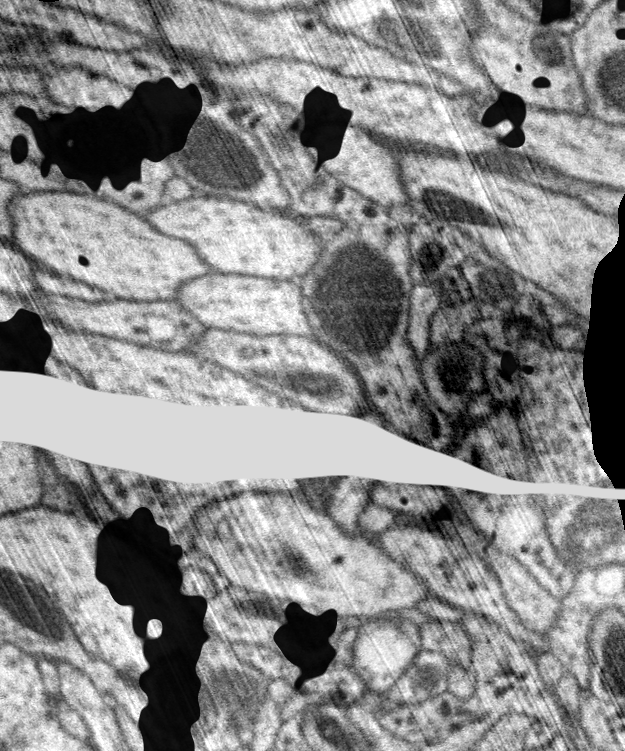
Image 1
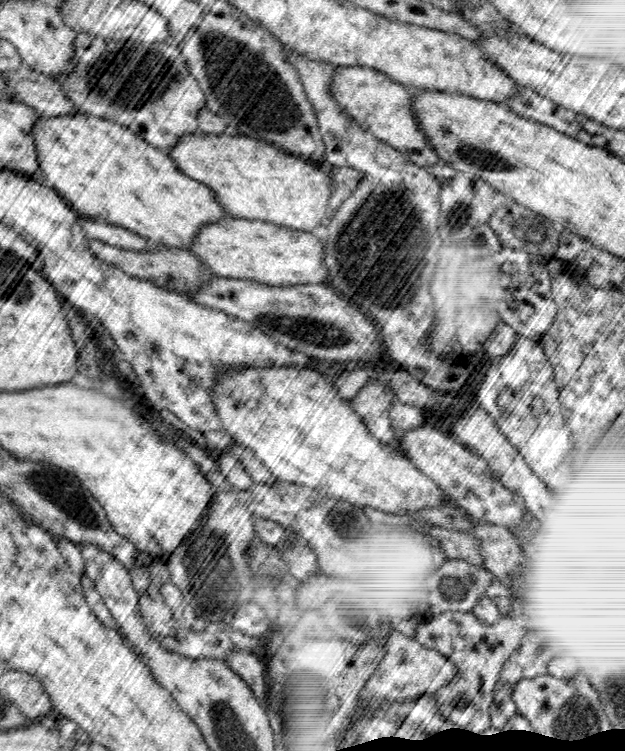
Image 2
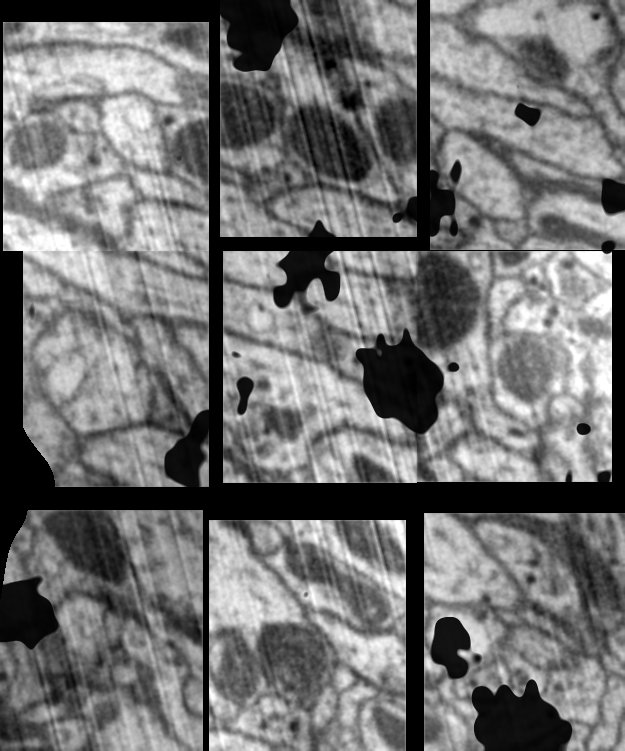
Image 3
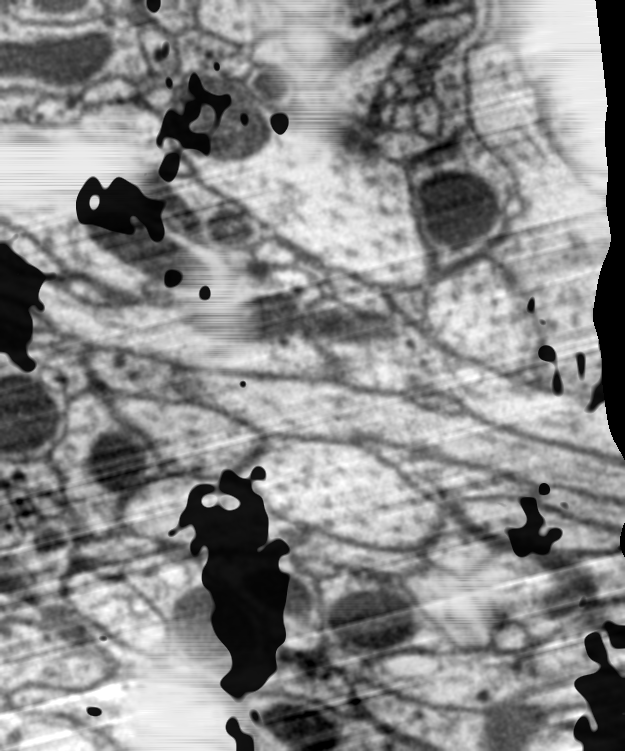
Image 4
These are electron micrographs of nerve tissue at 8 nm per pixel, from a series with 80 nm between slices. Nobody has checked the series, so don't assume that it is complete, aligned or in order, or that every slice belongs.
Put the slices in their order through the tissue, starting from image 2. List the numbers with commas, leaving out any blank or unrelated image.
2, 1, 3, 4

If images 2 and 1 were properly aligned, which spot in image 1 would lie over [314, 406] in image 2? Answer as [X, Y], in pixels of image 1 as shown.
[277, 520]

